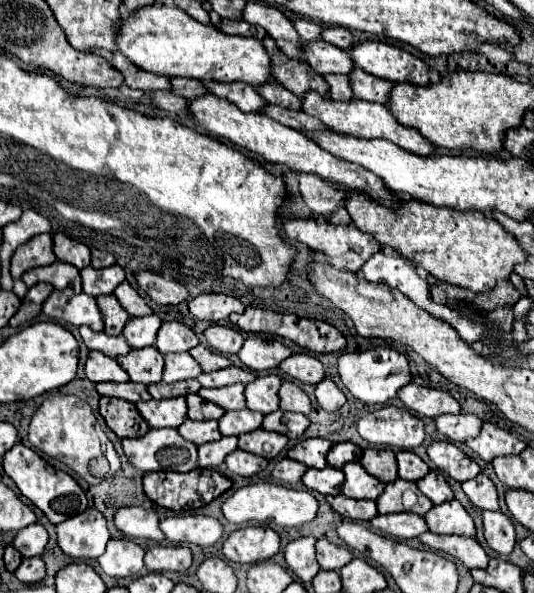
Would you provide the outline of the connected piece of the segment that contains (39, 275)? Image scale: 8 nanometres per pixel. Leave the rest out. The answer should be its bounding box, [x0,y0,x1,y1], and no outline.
[24,261,82,291]

